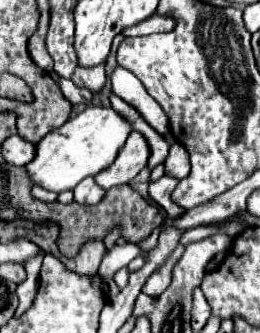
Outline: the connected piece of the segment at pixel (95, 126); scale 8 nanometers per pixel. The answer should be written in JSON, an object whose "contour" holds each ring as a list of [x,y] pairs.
{"contour":[[[86,107],[80,115],[68,119],[58,131],[52,131],[36,145],[36,159],[26,165],[32,181],[50,191],[74,189],[84,177],[96,175],[102,169],[110,167],[124,147],[132,125],[120,117],[112,107]]]}

